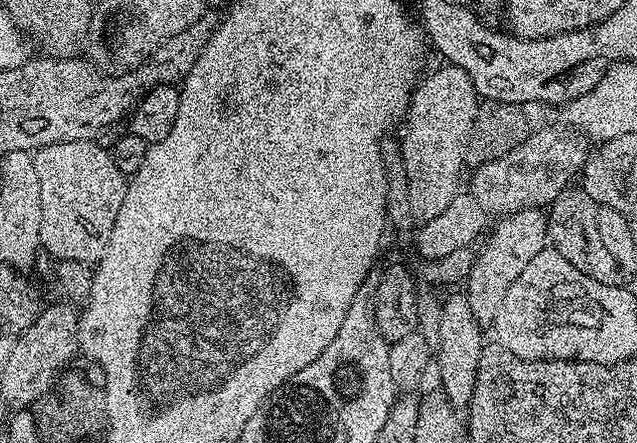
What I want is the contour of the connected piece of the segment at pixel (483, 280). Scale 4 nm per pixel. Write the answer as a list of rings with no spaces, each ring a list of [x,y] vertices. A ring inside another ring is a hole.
[[[541,208],[517,209],[515,213],[505,214],[499,221],[502,222],[495,227],[494,234],[481,242],[483,245],[477,250],[475,265],[464,282],[468,307],[472,307],[472,315],[483,327],[493,326],[494,316],[504,300],[505,292],[524,267],[548,245],[546,213]]]

